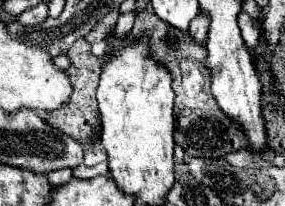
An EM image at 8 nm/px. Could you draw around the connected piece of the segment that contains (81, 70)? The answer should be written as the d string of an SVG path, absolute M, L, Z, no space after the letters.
M79 39L73 43L73 47L69 49L69 69L65 71L65 75L69 77L71 85L73 85L73 93L71 93L71 99L69 99L69 105L49 113L45 117L45 123L49 125L55 125L59 129L63 129L63 133L67 133L69 137L73 137L75 141L81 141L81 145L89 145L93 143L99 133L101 133L101 125L99 125L99 119L97 119L97 101L95 101L95 89L99 85L99 75L101 75L101 65L105 65L103 61L109 61L109 55L103 55L103 57L95 57L91 53L91 45L85 41L85 39Z

